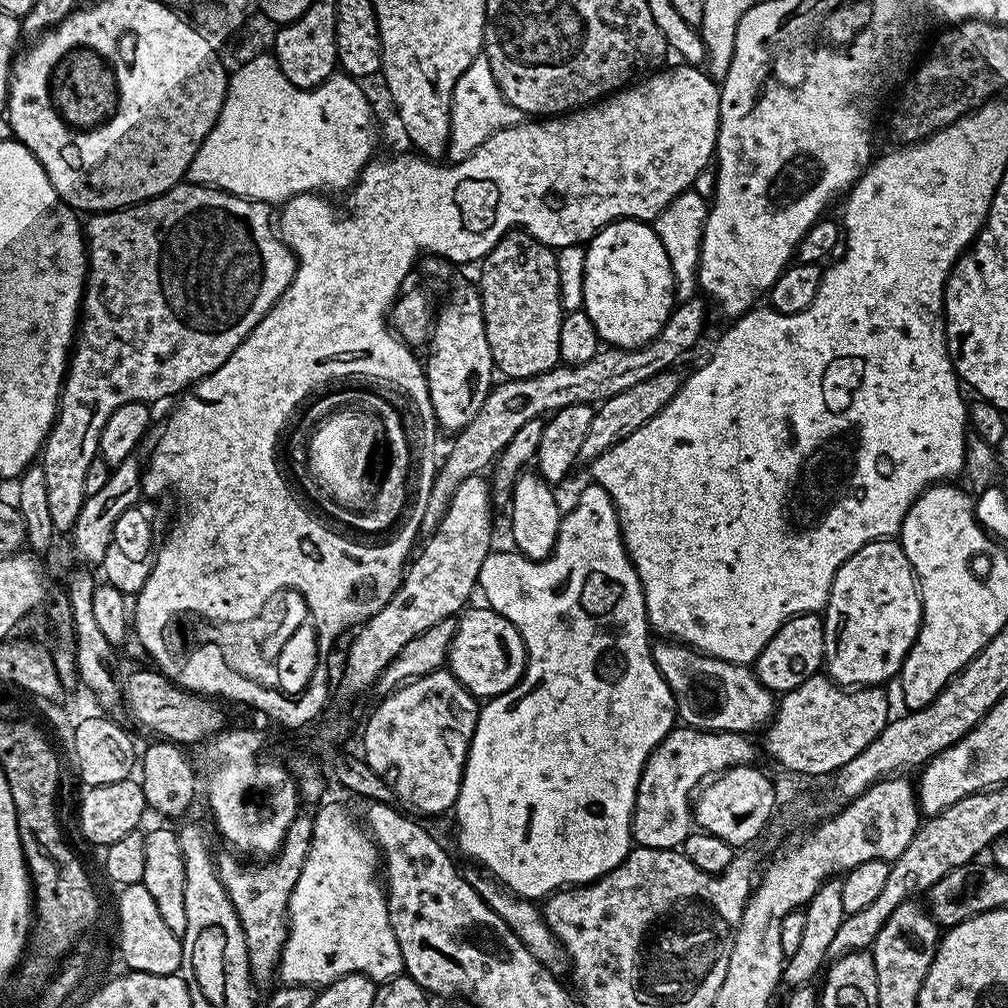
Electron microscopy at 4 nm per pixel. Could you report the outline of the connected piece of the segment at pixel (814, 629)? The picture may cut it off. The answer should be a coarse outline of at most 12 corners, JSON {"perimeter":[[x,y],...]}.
{"perimeter":[[815,611],[781,624],[754,661],[773,694],[802,686],[824,663]]}

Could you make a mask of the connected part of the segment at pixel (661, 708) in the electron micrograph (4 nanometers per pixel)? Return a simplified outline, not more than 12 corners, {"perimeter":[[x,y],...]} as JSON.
{"perimeter":[[610,494],[479,591],[527,664],[456,844],[533,902],[633,847],[677,723]]}

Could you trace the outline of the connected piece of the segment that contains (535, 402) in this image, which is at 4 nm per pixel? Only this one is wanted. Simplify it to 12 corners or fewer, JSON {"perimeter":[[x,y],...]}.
{"perimeter":[[707,301],[675,305],[640,348],[505,379],[451,437],[420,532],[526,422],[600,403],[671,369]]}

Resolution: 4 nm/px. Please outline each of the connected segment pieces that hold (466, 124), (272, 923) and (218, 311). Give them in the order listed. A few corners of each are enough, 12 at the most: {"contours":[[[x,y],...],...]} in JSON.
{"contours":[[[487,56],[456,80],[447,155],[465,160],[521,123]],[[297,815],[257,868],[232,854],[216,872],[246,934],[257,985],[279,969],[288,903],[312,841]],[[181,182],[86,220],[42,445],[70,530],[102,426],[179,397],[296,276],[263,200]]]}

